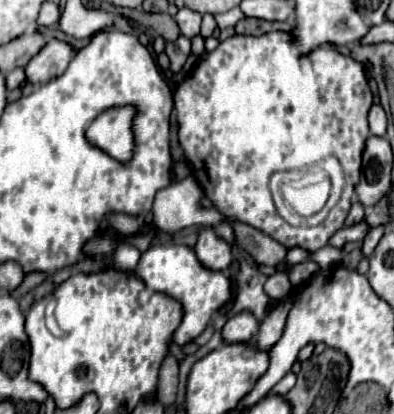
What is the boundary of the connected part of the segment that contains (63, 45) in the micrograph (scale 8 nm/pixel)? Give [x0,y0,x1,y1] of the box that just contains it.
[25,38,75,84]

